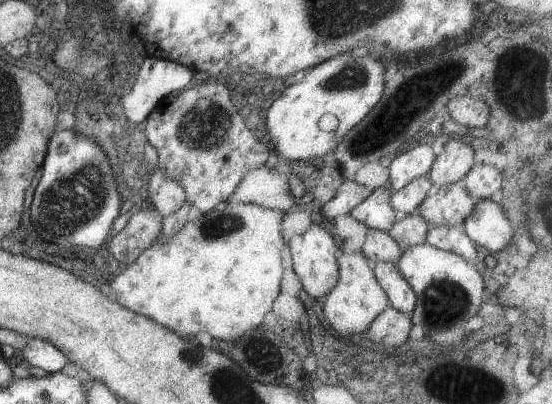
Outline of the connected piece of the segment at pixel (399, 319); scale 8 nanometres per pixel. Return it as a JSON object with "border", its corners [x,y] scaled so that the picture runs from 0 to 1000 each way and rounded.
{"border":[[[701,757],[661,819],[674,847],[696,856],[721,856],[743,837],[745,807],[745,775],[730,775]]]}

